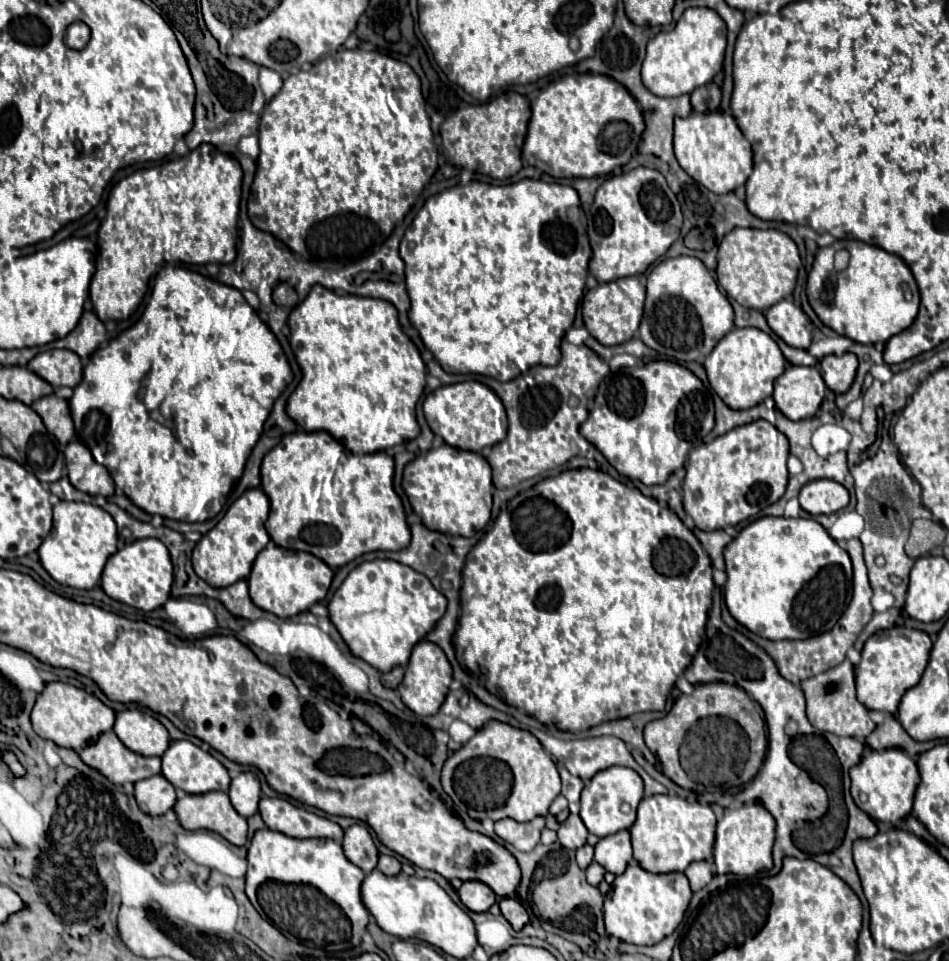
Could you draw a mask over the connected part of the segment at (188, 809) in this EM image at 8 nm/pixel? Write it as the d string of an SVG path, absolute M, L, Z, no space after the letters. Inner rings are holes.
M209 791L203 795L181 793L173 809L181 827L187 831L215 831L233 845L245 845L247 841L247 819L237 815L229 803L229 795L223 791Z

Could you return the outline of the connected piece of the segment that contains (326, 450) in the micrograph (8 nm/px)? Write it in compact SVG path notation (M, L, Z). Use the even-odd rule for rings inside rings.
M327 431L289 433L261 463L261 487L269 497L269 519L265 523L275 545L307 551L323 559L331 569L343 567L369 551L399 551L409 545L409 525L403 503L393 489L395 461L385 451L359 455L335 441Z

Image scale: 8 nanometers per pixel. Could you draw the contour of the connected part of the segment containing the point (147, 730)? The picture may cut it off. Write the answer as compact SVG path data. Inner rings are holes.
M125 709L117 713L113 731L127 749L145 757L161 757L165 747L169 747L167 729L153 715L141 709Z

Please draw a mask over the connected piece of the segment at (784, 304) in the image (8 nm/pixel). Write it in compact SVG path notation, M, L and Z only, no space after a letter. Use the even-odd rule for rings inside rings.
M783 299L765 311L769 327L791 347L809 349L811 345L811 321L801 307Z

